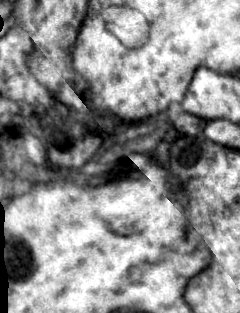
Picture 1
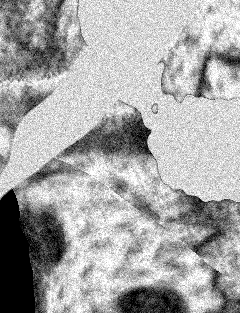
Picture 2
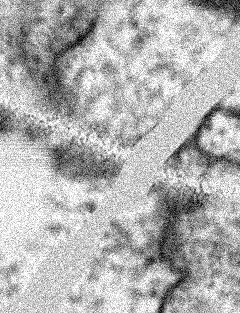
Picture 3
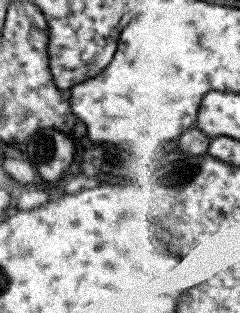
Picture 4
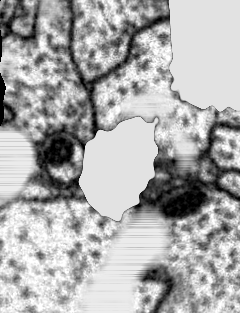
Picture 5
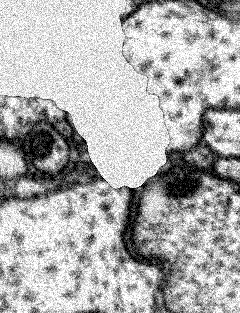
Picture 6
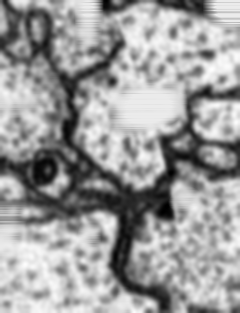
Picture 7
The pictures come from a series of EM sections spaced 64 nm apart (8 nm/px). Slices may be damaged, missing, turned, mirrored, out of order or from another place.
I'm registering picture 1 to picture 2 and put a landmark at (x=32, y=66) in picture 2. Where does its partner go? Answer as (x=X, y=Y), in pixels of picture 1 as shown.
(x=67, y=123)

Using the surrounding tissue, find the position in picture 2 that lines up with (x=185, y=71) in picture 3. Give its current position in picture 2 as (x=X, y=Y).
(x=198, y=40)

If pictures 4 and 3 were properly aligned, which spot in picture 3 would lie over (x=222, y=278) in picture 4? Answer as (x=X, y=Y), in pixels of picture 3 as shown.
(x=202, y=276)

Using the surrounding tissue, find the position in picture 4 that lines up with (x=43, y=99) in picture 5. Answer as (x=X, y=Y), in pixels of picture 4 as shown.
(x=19, y=101)

